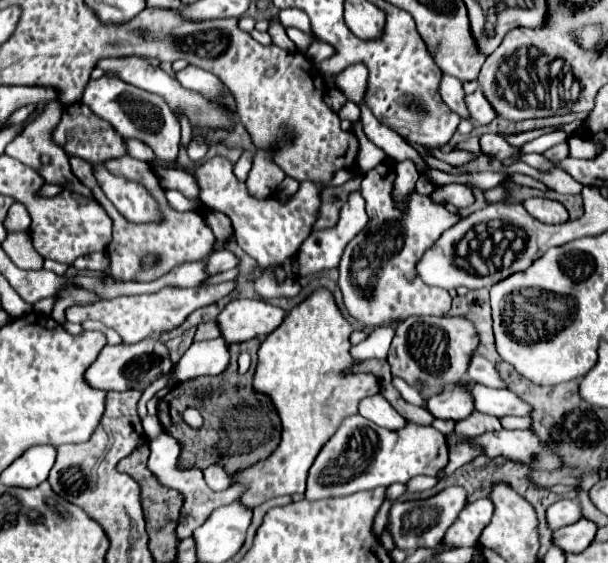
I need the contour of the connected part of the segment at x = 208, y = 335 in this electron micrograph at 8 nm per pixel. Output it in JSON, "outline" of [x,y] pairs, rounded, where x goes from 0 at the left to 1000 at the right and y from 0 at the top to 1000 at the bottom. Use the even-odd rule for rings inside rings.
{"outline":[[[344,570],[344,574],[331,574],[324,581],[324,591],[321,591],[321,606],[334,606],[334,602],[354,602],[360,599],[360,584],[357,584],[357,574],[354,570]]]}

